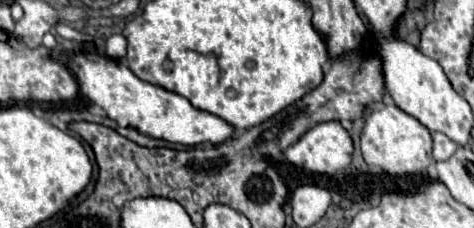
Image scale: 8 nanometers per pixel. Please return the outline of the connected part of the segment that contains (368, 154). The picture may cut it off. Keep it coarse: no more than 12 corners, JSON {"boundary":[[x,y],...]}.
{"boundary":[[395,104],[371,112],[365,162],[393,176],[433,164],[431,132]]}

